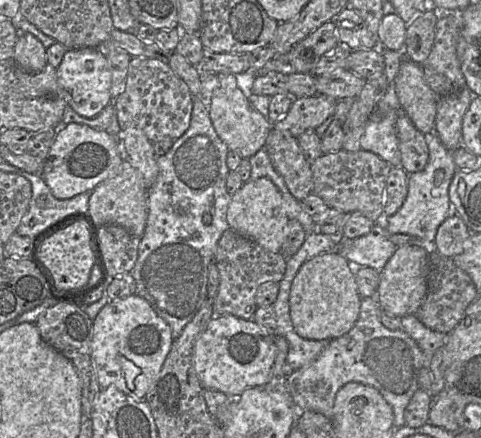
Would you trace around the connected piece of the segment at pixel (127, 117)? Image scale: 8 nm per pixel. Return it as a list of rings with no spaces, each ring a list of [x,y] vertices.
[[[132,57],[124,90],[114,100],[121,131],[135,127],[151,142],[165,137],[176,140],[191,123],[193,98],[189,87],[168,63],[156,58]]]

